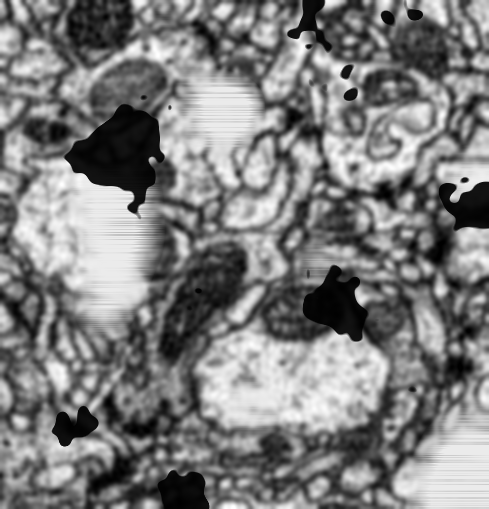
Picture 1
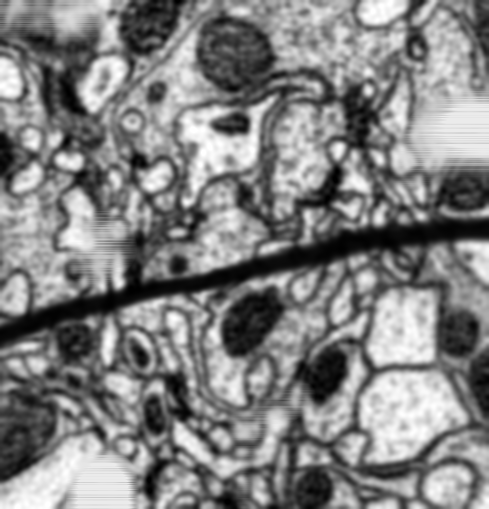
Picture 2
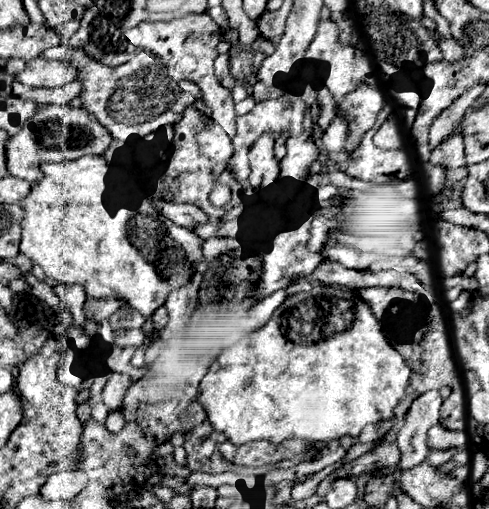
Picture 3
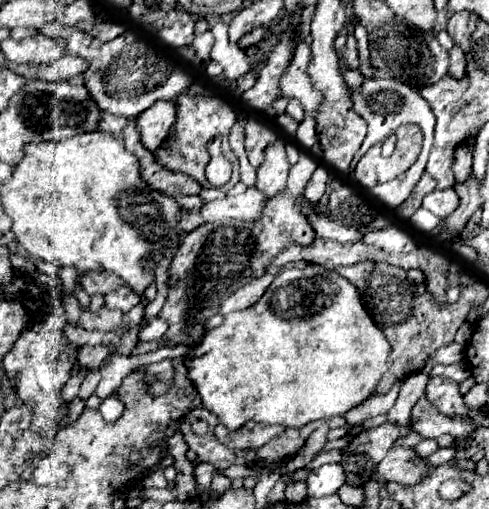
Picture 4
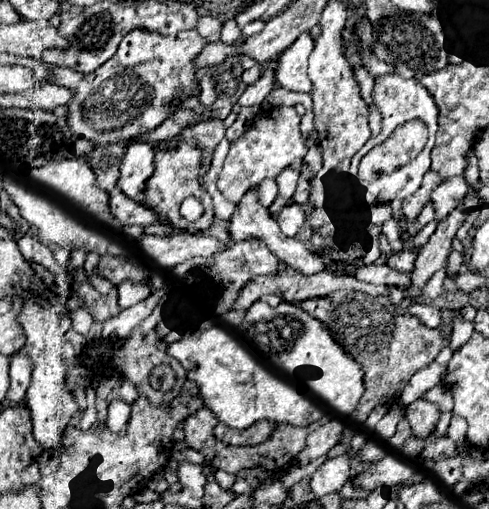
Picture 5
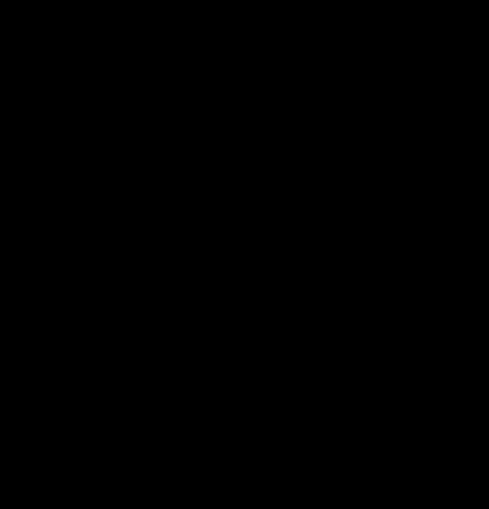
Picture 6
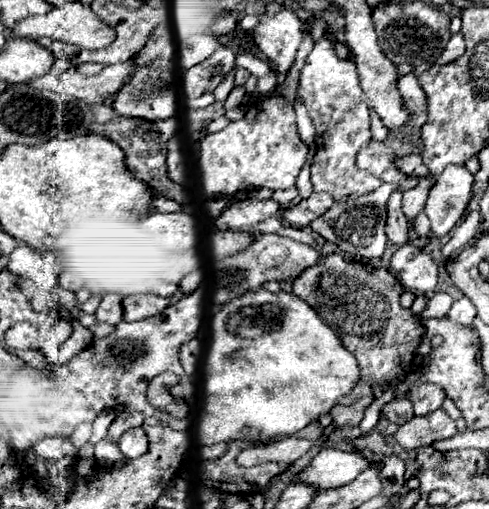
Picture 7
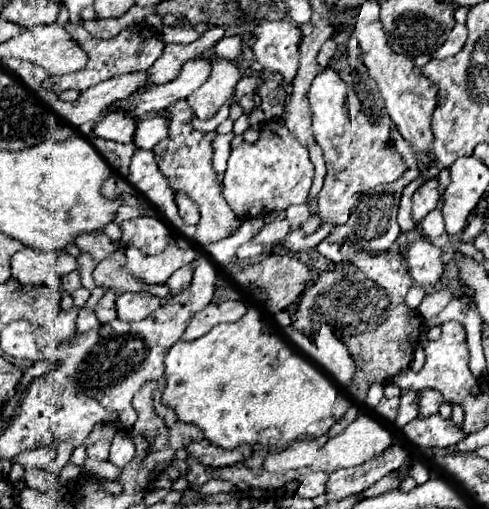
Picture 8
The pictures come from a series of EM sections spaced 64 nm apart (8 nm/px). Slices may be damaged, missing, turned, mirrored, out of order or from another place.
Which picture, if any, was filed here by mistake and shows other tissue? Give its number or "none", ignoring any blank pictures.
2

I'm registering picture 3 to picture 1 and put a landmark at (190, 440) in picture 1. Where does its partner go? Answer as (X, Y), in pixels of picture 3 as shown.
(202, 448)

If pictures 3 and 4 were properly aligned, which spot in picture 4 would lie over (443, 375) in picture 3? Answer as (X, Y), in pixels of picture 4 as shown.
(428, 355)

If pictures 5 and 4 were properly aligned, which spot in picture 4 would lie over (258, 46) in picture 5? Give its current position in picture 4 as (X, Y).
(252, 56)

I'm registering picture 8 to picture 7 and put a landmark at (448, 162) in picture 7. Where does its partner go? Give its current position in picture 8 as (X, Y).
(457, 153)

